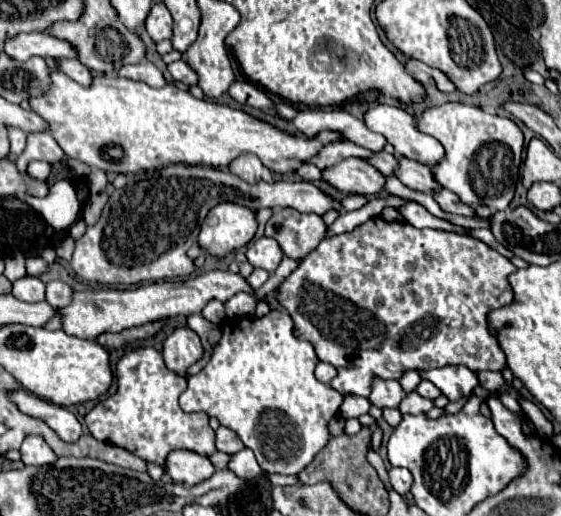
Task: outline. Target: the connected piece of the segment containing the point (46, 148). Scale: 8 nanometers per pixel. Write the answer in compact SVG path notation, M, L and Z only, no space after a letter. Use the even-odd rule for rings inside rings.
M43 131L43 133L29 133L27 135L27 147L19 155L17 163L19 163L19 171L24 173L27 165L35 159L41 159L41 161L47 161L47 163L57 163L63 157L65 157L65 153L57 145L57 141L51 137L51 133Z

